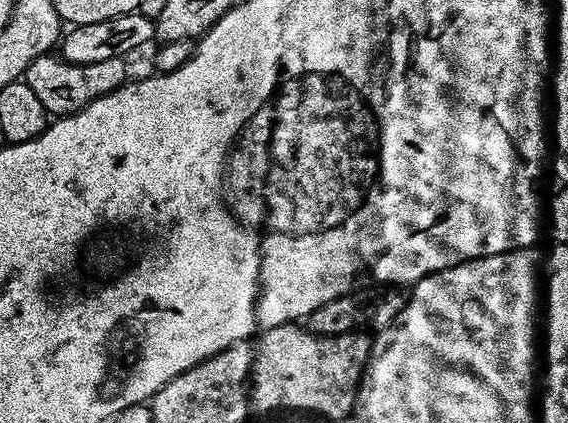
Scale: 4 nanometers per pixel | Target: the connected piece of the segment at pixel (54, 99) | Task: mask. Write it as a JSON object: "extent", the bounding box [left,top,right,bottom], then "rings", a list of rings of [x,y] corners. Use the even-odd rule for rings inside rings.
{"extent":[23,52,125,116],"rings":[[[50,52],[34,59],[27,67],[23,81],[35,92],[36,98],[50,116],[64,116],[79,112],[87,104],[107,96],[112,90],[125,85],[124,57],[98,60],[96,64],[71,64],[56,53]]]}

